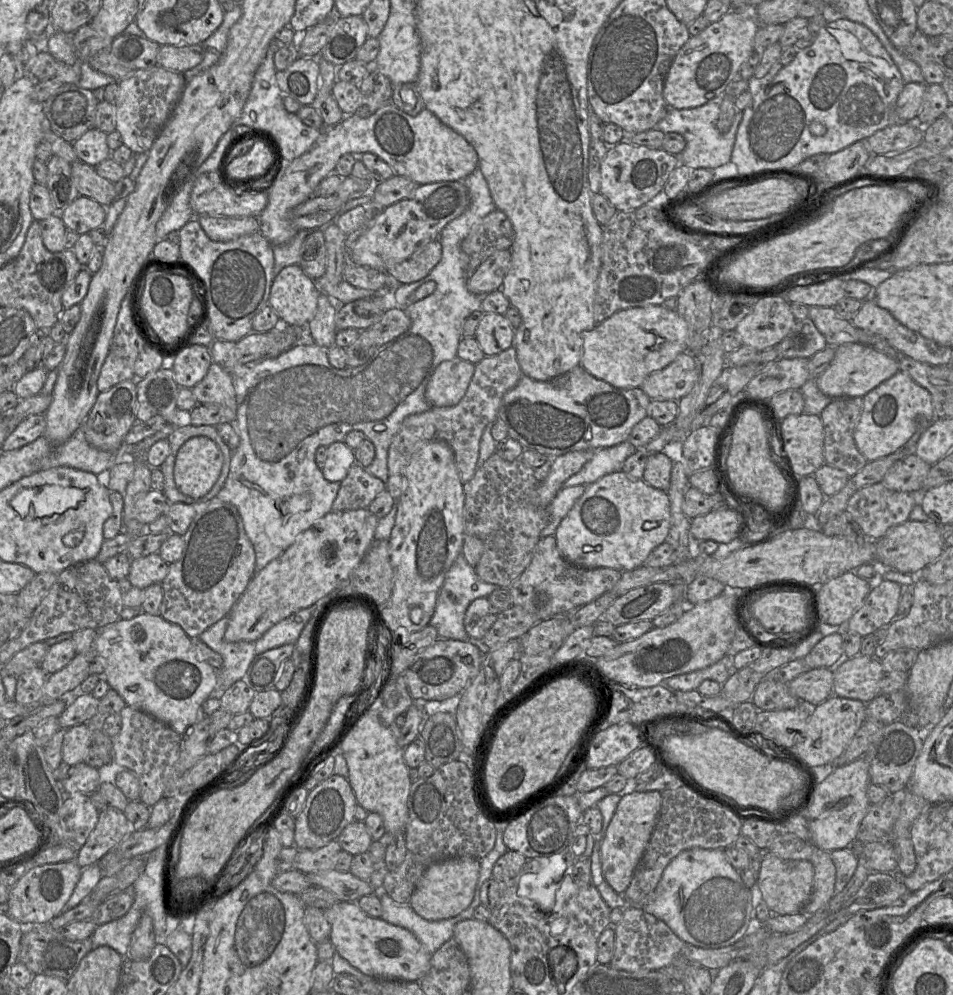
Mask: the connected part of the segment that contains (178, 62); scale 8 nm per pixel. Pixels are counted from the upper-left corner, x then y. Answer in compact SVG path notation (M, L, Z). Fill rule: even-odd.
M202 44L161 45L157 55L157 64L168 70L184 73L201 63L204 52Z

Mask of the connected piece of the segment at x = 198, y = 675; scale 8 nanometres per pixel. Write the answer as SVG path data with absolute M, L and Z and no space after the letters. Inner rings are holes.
M139 614L98 631L94 652L104 662L103 677L126 702L169 726L179 735L201 717L203 702L216 691L217 670L199 654L193 640L161 615Z

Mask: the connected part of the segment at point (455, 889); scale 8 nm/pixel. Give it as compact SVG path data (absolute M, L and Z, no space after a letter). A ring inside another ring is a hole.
M470 857L451 858L432 864L416 886L409 905L419 916L429 921L455 917L471 904L479 872L480 861Z

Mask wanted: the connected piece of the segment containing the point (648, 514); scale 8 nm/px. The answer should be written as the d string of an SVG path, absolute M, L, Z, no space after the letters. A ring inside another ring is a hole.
M617 471L587 486L554 537L567 562L582 568L605 567L624 572L642 566L650 553L668 540L670 528L671 501L667 491Z

